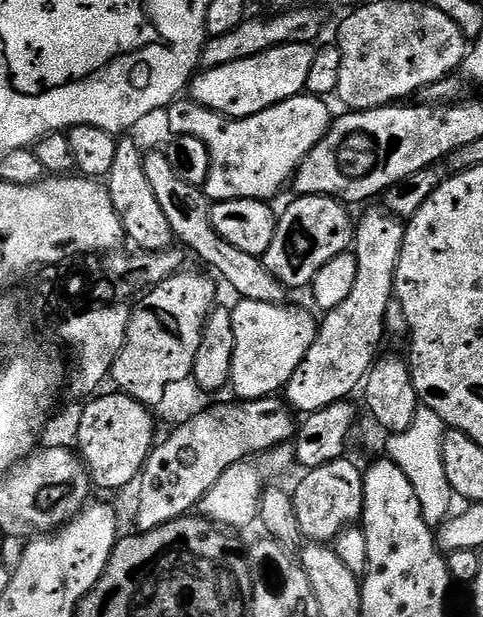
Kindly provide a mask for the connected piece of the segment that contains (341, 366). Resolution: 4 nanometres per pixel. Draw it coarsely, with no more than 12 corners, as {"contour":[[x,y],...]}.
{"contour":[[356,224],[356,283],[321,317],[284,399],[311,414],[353,397],[379,359],[406,224]]}

